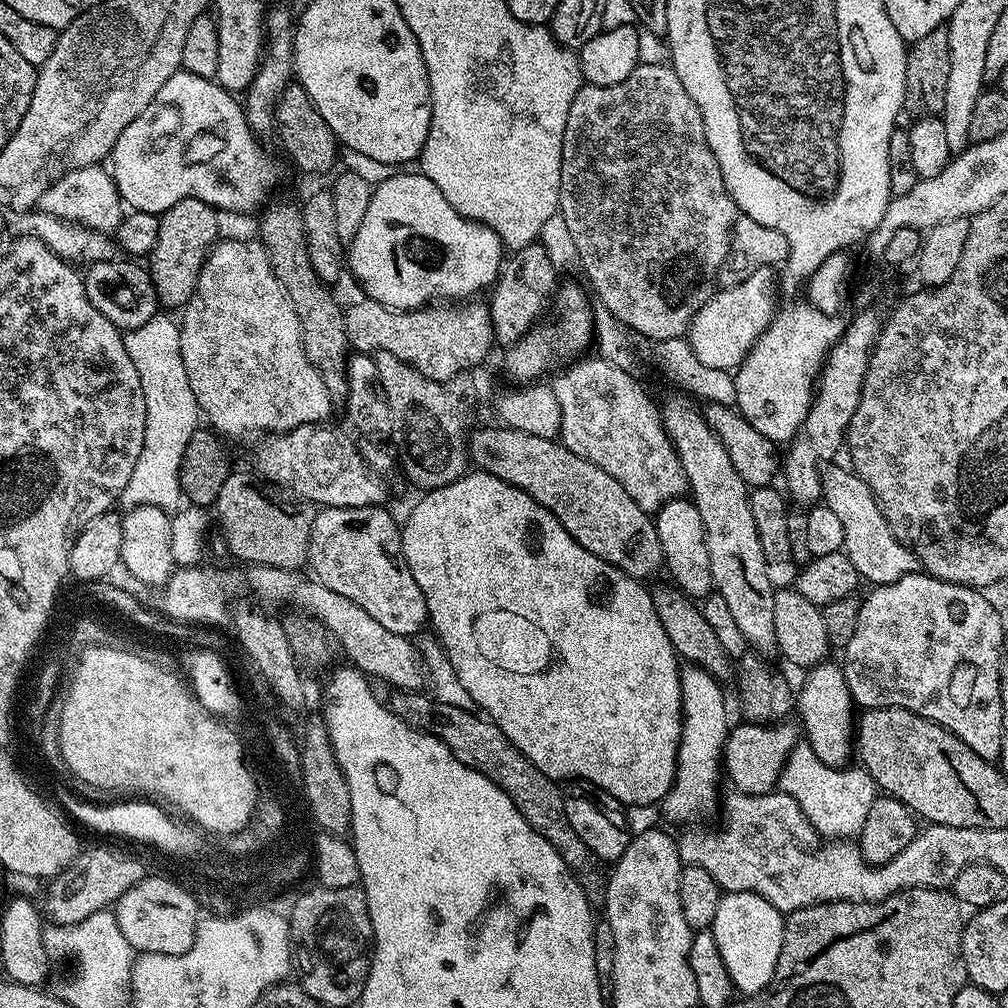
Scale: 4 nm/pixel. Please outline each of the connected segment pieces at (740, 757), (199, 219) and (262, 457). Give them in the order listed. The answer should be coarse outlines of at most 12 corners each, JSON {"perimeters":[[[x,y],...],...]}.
{"perimeters":[[[792,720],[740,722],[724,770],[751,796],[773,791],[800,742]],[[182,198],[159,213],[146,267],[163,307],[183,309],[208,249],[217,209]],[[328,422],[269,435],[255,471],[316,506],[389,496]]]}

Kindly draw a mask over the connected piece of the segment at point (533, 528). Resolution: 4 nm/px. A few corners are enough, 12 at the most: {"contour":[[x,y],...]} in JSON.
{"contour":[[483,470],[400,530],[473,705],[551,780],[659,805],[651,591]]}

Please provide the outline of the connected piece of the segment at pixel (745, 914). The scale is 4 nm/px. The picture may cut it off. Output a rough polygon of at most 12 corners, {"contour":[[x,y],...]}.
{"contour":[[724,892],[710,931],[737,993],[767,988],[785,913]]}

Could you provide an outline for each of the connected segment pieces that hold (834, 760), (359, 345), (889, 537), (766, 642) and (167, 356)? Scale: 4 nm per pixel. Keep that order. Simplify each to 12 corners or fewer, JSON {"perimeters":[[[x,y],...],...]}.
{"perimeters":[[[813,665],[796,694],[806,742],[843,767],[854,750],[854,701],[843,669]],[[492,309],[344,313],[357,353],[386,352],[449,380],[494,348]],[[837,462],[820,469],[823,507],[842,521],[861,581],[917,571],[870,486]],[[662,404],[710,574],[747,647],[775,653],[749,485],[698,408]],[[157,315],[124,345],[146,398],[145,452],[181,464],[200,411],[179,325]]]}

